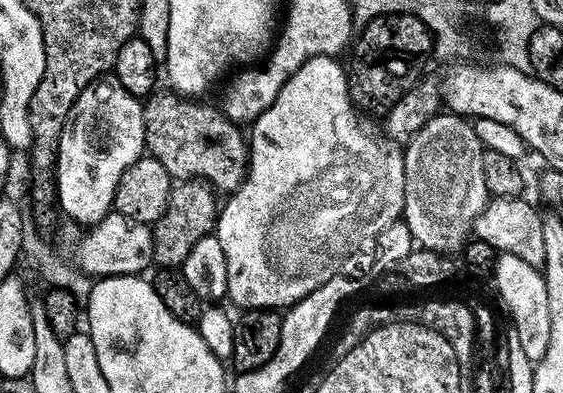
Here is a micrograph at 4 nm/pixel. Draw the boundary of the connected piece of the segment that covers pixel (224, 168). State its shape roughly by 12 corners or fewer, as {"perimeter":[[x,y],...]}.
{"perimeter":[[143,103],[144,144],[172,180],[234,192],[250,146],[223,109]]}

